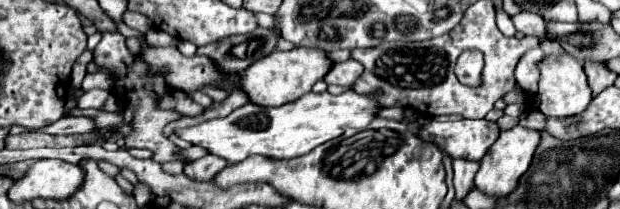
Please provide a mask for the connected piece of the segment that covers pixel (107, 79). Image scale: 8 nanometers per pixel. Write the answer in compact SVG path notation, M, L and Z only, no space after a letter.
M107 31L101 33L103 39L97 45L95 53L95 65L99 67L97 73L89 73L83 79L83 89L91 91L95 87L113 93L119 103L125 109L133 111L133 123L131 123L131 135L127 135L125 139L125 147L137 147L137 149L149 149L153 153L153 161L157 163L167 163L167 161L183 161L183 157L179 155L183 149L179 149L177 145L173 145L165 135L163 135L163 127L171 121L181 119L183 115L175 109L159 109L159 101L163 99L163 95L171 93L167 79L165 79L165 71L163 69L155 69L149 63L145 63L143 55L133 55L127 49L125 37L119 31Z

